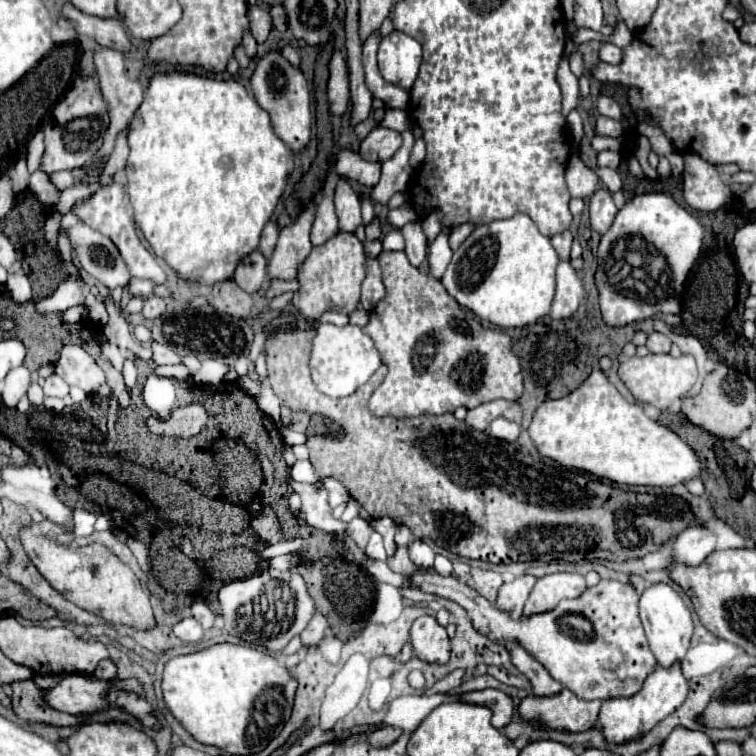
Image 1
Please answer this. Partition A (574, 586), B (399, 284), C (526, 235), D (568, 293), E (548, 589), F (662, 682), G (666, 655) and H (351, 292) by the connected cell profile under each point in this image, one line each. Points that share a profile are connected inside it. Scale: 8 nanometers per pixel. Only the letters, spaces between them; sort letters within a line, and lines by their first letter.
A E
B
C
D
F
G
H

